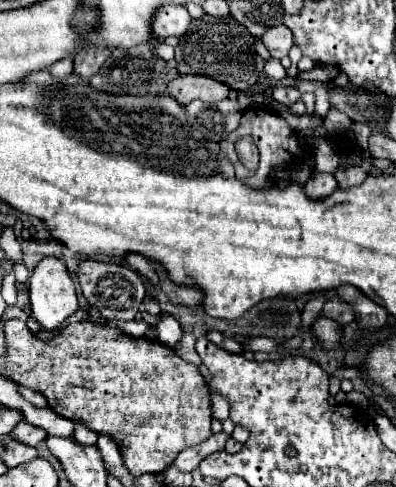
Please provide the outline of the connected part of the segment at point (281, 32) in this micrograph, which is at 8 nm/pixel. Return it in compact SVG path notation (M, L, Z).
M277 23L277 25L269 27L269 31L265 31L261 41L269 49L271 57L283 59L289 53L289 49L293 47L293 33L283 23Z

